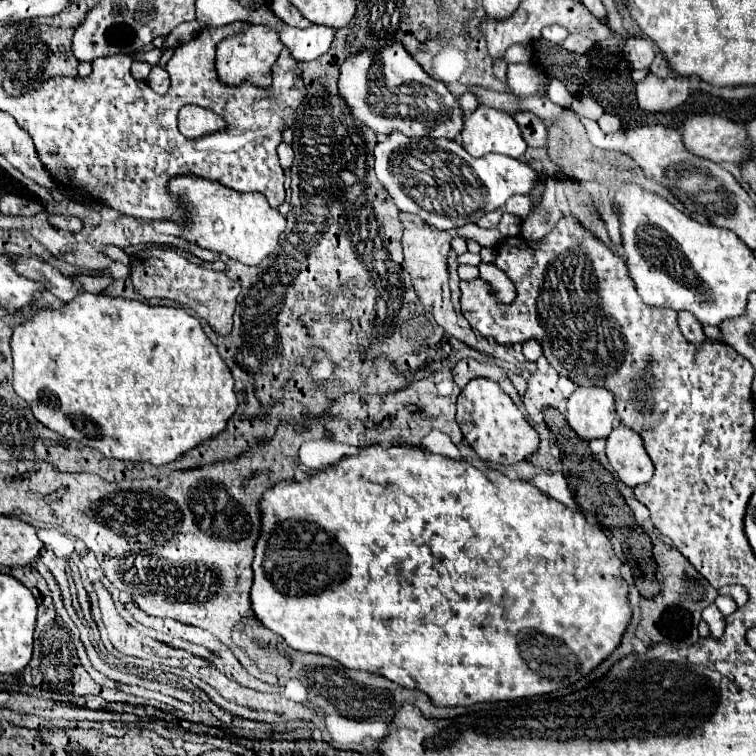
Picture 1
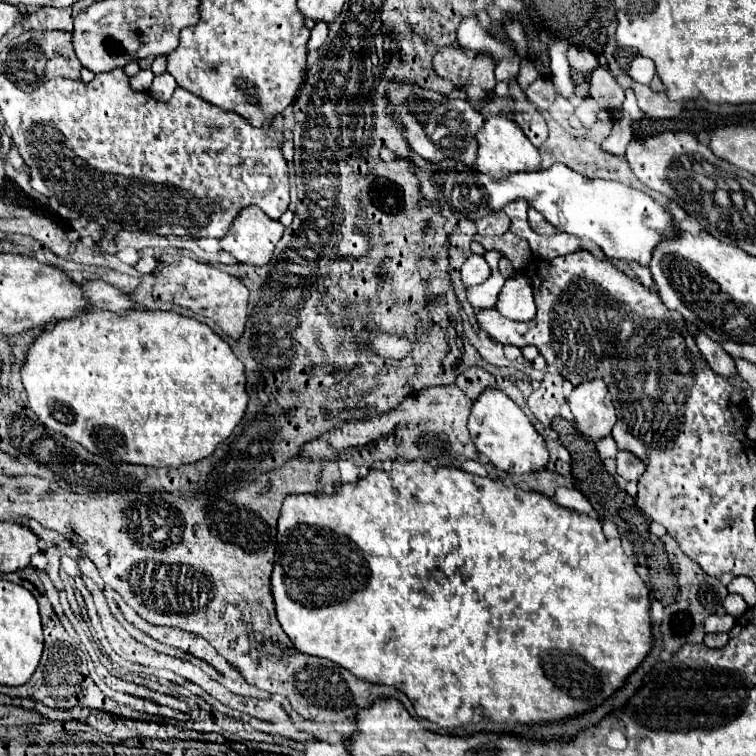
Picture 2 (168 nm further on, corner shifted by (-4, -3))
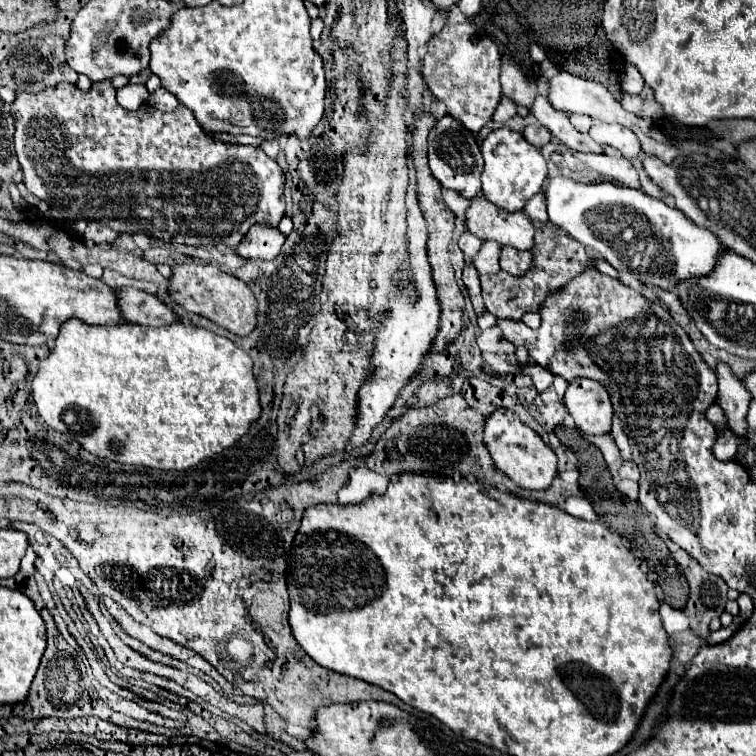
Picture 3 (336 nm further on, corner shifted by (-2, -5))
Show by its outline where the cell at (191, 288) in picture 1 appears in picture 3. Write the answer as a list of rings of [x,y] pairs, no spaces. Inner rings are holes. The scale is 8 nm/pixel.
[[[186,263],[172,266],[173,275],[170,278],[170,297],[186,307],[190,313],[198,313],[208,317],[210,321],[218,323],[220,327],[236,333],[236,335],[248,335],[256,327],[256,313],[258,313],[258,301],[252,293],[252,289],[240,281],[238,277],[232,277],[216,265],[196,265]]]

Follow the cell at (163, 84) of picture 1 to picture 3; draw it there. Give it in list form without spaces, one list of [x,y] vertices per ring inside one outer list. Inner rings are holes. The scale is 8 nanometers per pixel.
[[[160,87],[158,91],[154,91],[154,95],[150,95],[150,103],[158,109],[158,111],[174,111],[178,105],[178,99],[174,95],[170,95],[170,91],[166,91],[164,87]]]

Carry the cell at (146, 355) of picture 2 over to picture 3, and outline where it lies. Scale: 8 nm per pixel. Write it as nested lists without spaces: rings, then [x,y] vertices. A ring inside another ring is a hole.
[[[70,319],[68,323],[62,325],[62,331],[58,339],[54,341],[54,347],[46,361],[40,361],[38,375],[32,381],[32,395],[38,407],[40,417],[56,431],[66,433],[74,437],[86,451],[100,459],[108,461],[118,461],[118,463],[128,463],[128,465],[142,465],[142,467],[152,467],[160,471],[184,471],[188,467],[198,465],[200,461],[222,453],[224,449],[236,445],[240,437],[248,433],[252,423],[258,421],[262,407],[260,407],[260,393],[258,393],[258,383],[252,373],[252,359],[250,355],[236,347],[228,337],[216,335],[208,329],[194,327],[194,325],[182,325],[174,323],[170,327],[138,327],[136,323],[122,323],[122,325],[88,325],[78,319]]]

